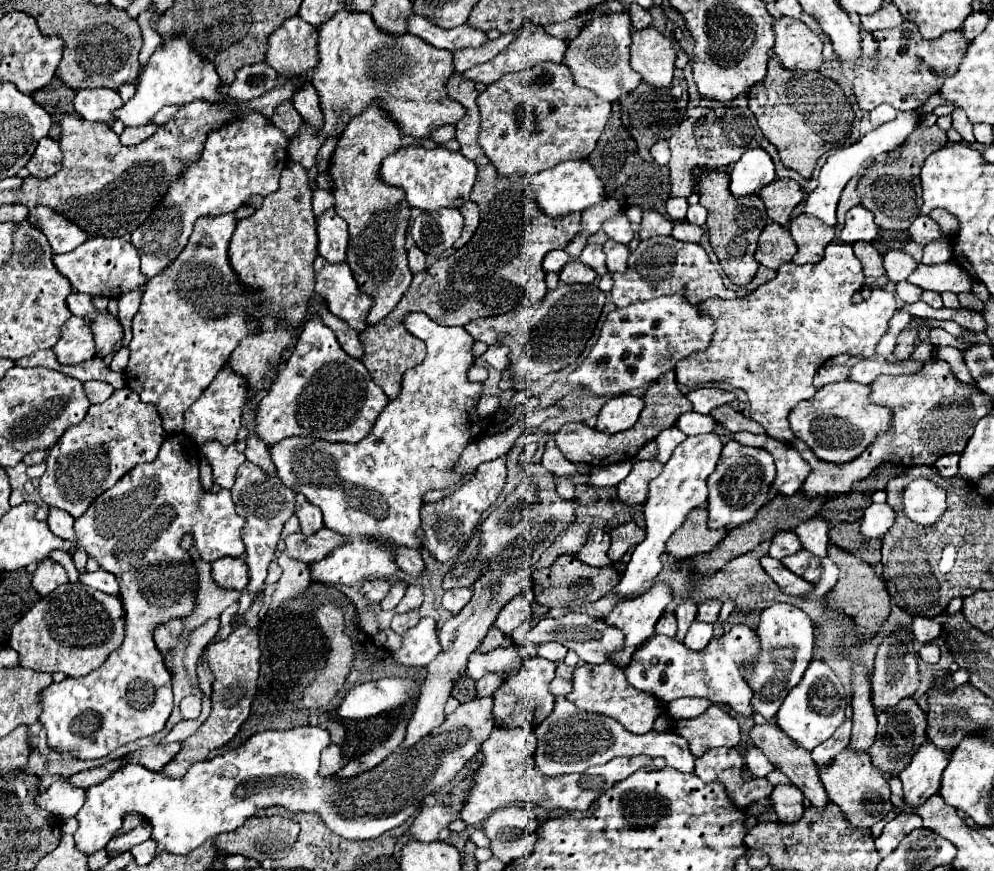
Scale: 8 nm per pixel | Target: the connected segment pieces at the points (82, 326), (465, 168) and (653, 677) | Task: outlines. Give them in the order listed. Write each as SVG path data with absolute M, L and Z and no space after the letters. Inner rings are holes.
M72 316L62 326L60 342L52 348L62 364L80 364L96 356L94 338L88 326L88 320Z
M402 146L400 150L382 160L378 178L388 186L404 190L406 202L412 208L460 208L464 202L468 202L470 190L476 182L476 166L468 158L464 158L462 152L450 152L444 146L436 146L430 150L422 146Z
M736 624L730 632L722 636L714 636L704 650L688 650L684 642L676 638L654 634L648 638L630 658L628 666L624 666L624 674L628 682L644 692L654 694L664 704L676 698L706 698L712 704L730 706L734 712L742 716L754 716L752 696L754 690L748 686L744 678L744 668L752 666L760 656L760 638L756 630L746 624Z

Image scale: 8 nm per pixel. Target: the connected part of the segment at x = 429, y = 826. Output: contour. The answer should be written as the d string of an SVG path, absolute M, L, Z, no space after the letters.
M438 802L434 806L424 806L422 808L422 812L414 820L410 832L420 842L434 842L434 840L438 840L438 832L442 828L446 828L452 820L454 820L454 816L452 816L450 808L446 808Z

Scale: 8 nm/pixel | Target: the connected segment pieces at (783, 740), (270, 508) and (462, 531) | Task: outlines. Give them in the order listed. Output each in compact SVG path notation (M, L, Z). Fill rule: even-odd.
M762 724L762 726L754 726L752 732L750 732L750 738L754 742L756 748L762 750L762 754L774 764L778 766L794 786L798 786L802 790L802 794L810 800L810 804L814 806L824 806L824 802L828 802L828 796L826 796L826 790L818 778L818 766L814 764L812 756L808 750L800 748L800 746L794 746L792 744L792 738L788 738L778 726L772 726L772 724Z
M244 462L236 474L236 484L232 486L232 500L236 504L236 512L246 518L246 526L242 530L244 534L244 544L246 544L246 562L250 568L250 582L248 582L248 592L262 592L266 574L268 574L268 564L274 560L274 548L280 540L282 528L286 520L294 514L294 500L296 492L280 482L276 474L260 474L252 462Z
M504 455L488 464L480 464L476 468L476 474L472 474L472 478L468 482L458 486L454 490L454 494L444 496L442 500L438 500L434 504L422 506L422 510L420 510L422 530L420 532L424 536L424 548L428 548L430 554L436 556L436 560L440 560L440 562L450 560L470 540L472 530L480 522L482 512L488 510L496 502L496 498L504 486L505 475L507 475L506 460L507 455Z

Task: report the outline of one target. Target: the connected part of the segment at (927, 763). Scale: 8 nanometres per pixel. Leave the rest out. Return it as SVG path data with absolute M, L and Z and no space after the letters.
M926 740L912 756L910 764L900 772L904 784L904 800L910 806L922 804L940 788L940 774L948 764L946 752Z

